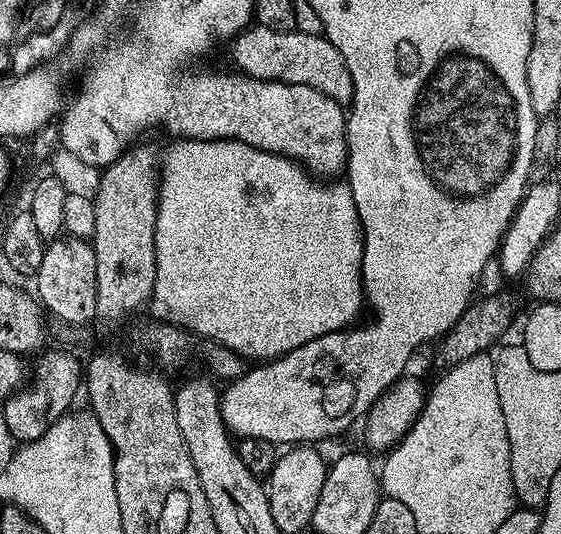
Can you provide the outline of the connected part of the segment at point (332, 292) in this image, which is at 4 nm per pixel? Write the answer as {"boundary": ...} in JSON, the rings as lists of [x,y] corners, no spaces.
{"boundary":[[[184,139],[175,144],[160,163],[158,216],[154,238],[156,279],[154,293],[148,304],[148,311],[154,314],[151,316],[164,323],[173,323],[195,336],[210,335],[210,343],[219,343],[247,361],[273,361],[281,355],[287,355],[292,349],[300,349],[316,337],[349,328],[353,324],[350,322],[357,317],[358,310],[361,309],[362,303],[364,304],[362,226],[358,220],[358,210],[350,192],[349,182],[319,182],[301,163],[287,159],[284,155],[273,155],[252,145],[244,145],[235,139]]]}

